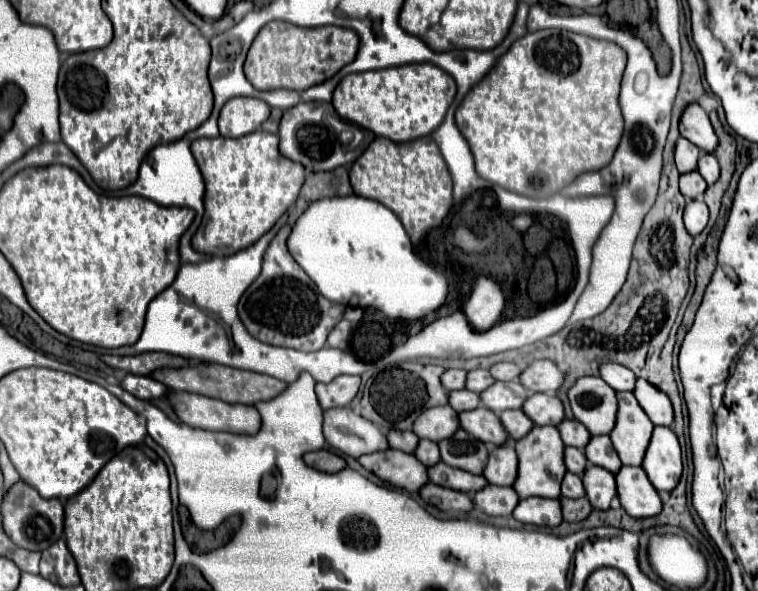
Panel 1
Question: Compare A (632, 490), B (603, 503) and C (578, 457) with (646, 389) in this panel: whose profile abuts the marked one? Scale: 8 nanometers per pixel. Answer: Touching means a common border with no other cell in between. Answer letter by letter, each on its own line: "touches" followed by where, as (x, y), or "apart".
A: apart
B: apart
C: apart

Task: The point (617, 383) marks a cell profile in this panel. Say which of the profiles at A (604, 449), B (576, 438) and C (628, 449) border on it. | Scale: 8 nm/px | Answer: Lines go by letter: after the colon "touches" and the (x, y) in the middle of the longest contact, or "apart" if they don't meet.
A: apart
B: apart
C: touches (624, 390)

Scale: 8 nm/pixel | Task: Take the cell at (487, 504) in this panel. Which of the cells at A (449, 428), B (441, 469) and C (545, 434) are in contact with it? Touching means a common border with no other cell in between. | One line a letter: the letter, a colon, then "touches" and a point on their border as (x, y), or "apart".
A: apart
B: touches (479, 490)
C: touches (516, 492)

